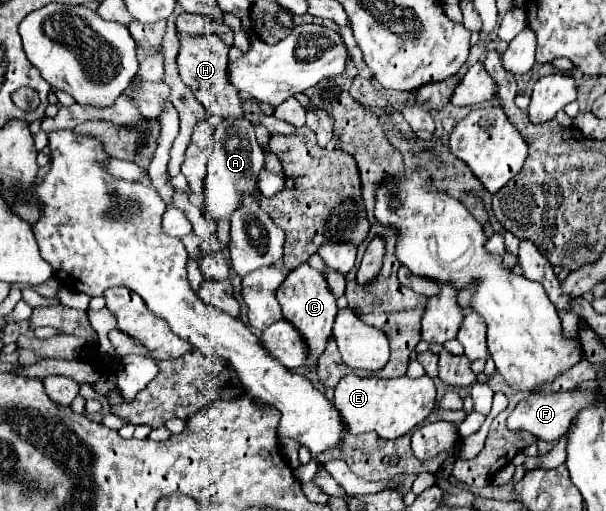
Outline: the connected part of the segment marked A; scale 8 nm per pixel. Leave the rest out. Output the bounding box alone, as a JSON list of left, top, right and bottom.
[205,118,263,220]

